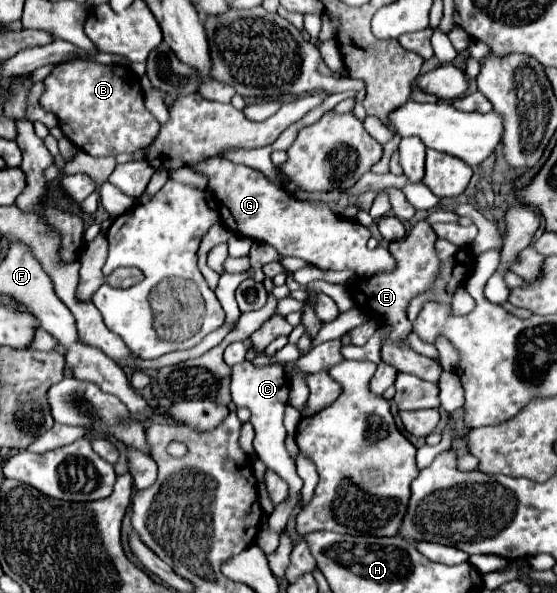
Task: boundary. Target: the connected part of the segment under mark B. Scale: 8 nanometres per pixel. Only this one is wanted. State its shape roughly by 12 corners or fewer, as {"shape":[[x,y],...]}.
{"shape":[[66,61],[42,107],[92,157],[148,147],[160,123],[124,65]]}

